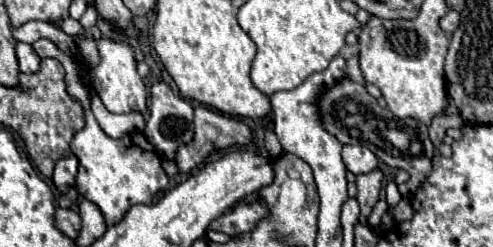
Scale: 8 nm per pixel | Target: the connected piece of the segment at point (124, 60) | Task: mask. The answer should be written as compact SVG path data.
M100 39L98 51L102 61L98 67L90 69L90 87L102 99L104 107L110 113L132 113L132 111L146 113L146 85L136 73L136 59L132 47L110 39Z

